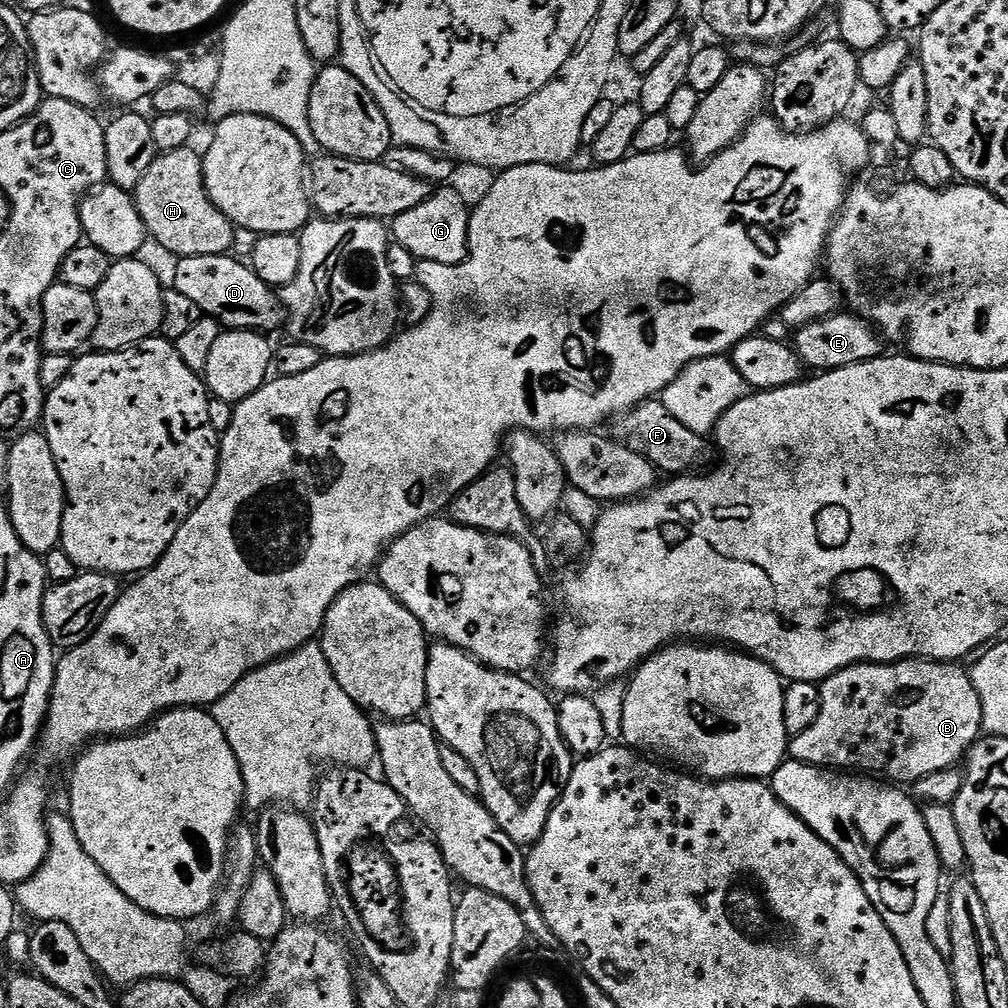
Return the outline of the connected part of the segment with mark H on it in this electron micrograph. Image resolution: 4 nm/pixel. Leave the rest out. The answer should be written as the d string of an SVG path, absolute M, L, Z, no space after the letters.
M189 146L157 155L134 193L138 214L146 222L149 237L166 251L173 252L173 257L223 256L232 251L236 228L214 206L204 185L204 161L194 149Z

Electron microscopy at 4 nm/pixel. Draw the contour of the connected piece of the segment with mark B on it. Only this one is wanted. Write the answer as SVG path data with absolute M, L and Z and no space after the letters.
M909 658L896 660L892 664L852 664L848 668L838 670L819 685L820 709L818 710L818 718L814 718L814 726L810 726L810 730L802 730L802 734L791 737L788 756L803 764L814 764L833 770L851 770L853 773L867 774L872 778L883 778L896 786L910 786L918 778L926 778L935 772L959 765L965 759L968 749L982 736L978 690L974 690L971 675L965 669L963 672L960 667L961 665L956 662Z

